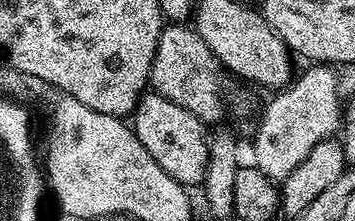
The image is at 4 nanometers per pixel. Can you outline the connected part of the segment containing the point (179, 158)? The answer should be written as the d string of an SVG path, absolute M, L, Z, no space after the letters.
M154 93L144 94L133 112L133 130L145 145L149 157L169 173L184 187L191 189L193 185L202 184L207 172L208 128L189 109L181 109L181 105L173 105L169 97L161 97Z

